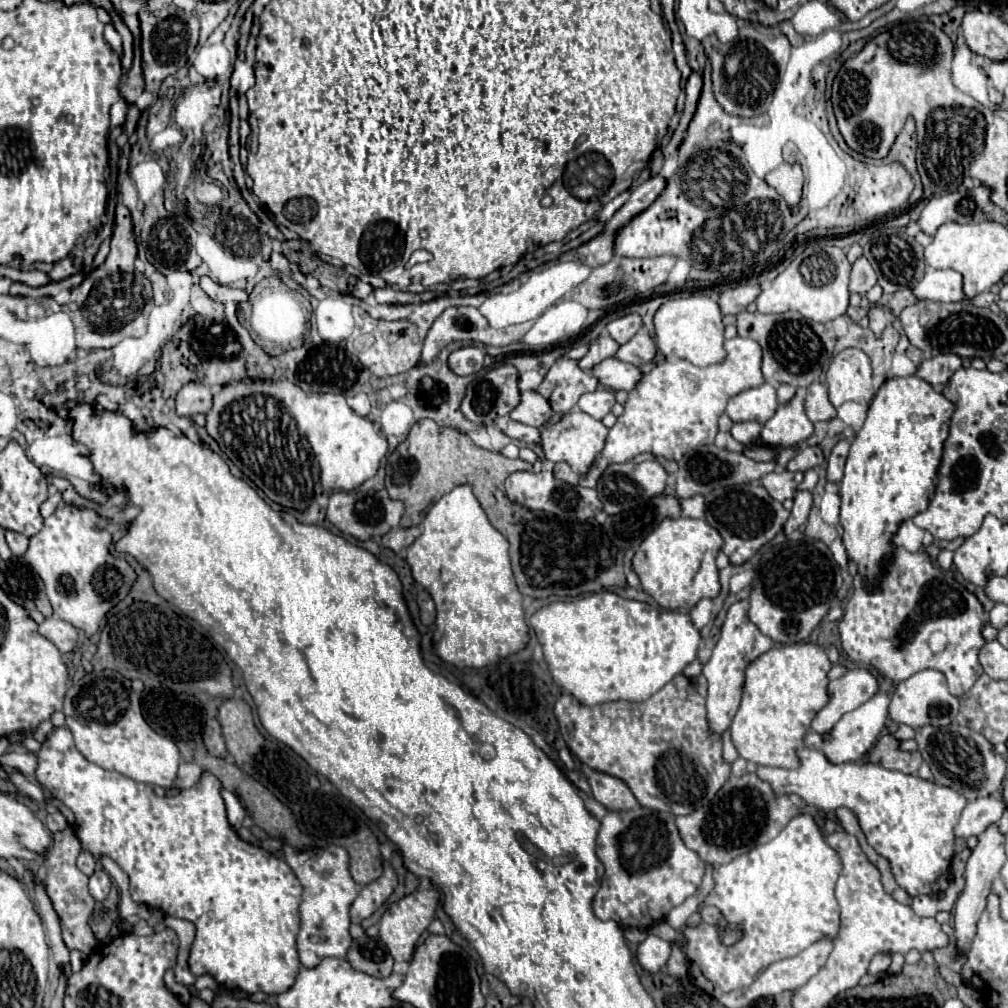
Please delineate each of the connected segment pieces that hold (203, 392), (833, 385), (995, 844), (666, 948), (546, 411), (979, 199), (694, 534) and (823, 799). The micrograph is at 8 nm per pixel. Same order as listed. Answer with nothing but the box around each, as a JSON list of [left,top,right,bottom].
[[177,382,211,416],[827,348,873,408],[955,824,1005,952],[637,934,671,972],[511,392,551,426],[919,186,989,236],[633,518,723,610],[757,748,967,896]]

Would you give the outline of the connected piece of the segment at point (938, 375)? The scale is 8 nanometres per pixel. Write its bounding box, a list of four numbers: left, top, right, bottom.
[917,354,961,392]

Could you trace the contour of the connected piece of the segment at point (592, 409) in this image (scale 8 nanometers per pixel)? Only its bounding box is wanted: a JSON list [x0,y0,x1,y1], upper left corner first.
[579,388,615,420]

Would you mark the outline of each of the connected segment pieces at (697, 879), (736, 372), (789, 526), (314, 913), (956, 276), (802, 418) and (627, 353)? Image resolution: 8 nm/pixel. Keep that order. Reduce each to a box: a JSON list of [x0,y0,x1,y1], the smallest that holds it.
[[593,808,705,928],[555,338,763,488],[783,492,811,536],[283,844,361,968],[913,268,965,302],[761,396,813,448],[615,330,655,366]]

